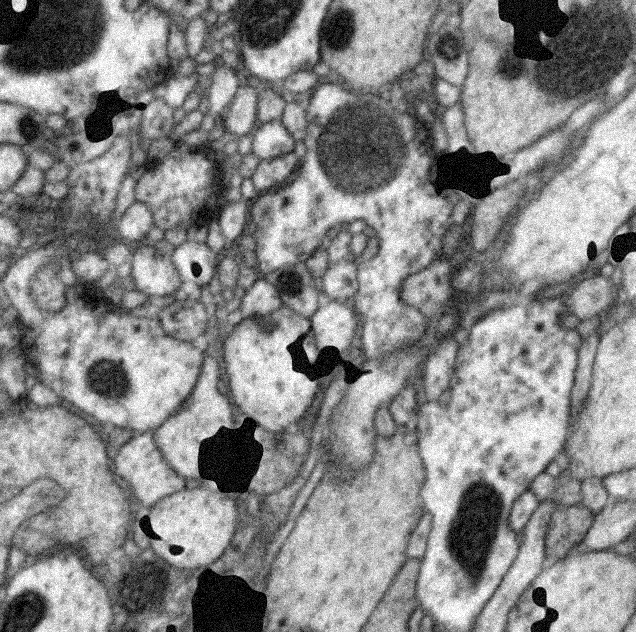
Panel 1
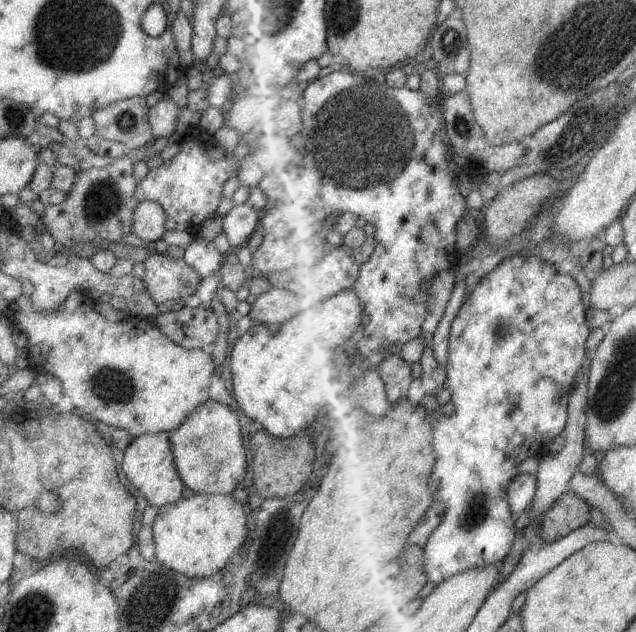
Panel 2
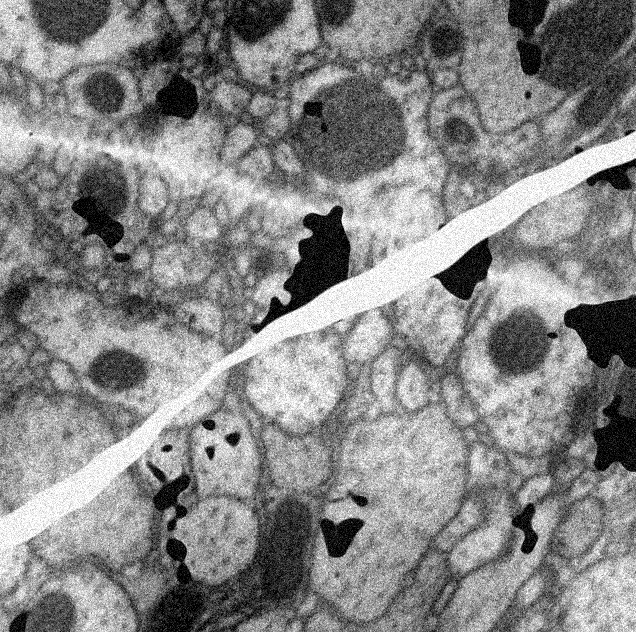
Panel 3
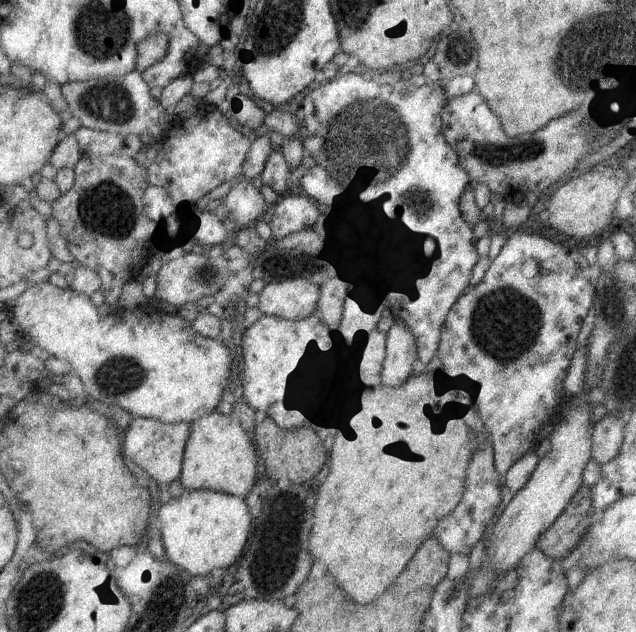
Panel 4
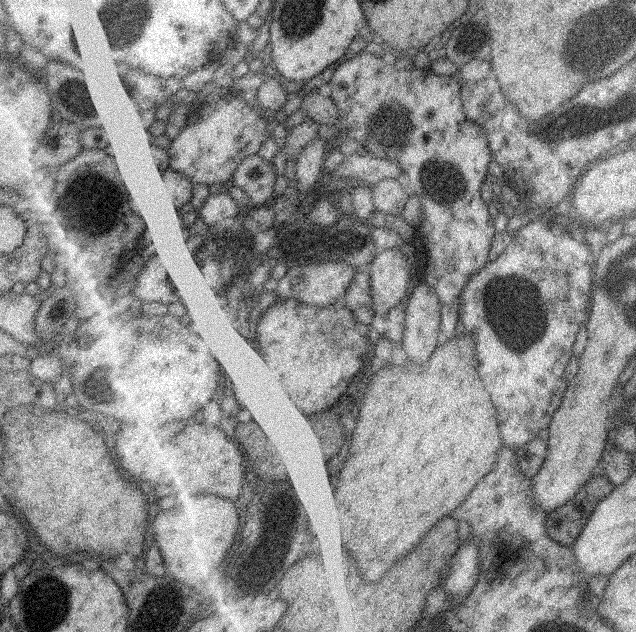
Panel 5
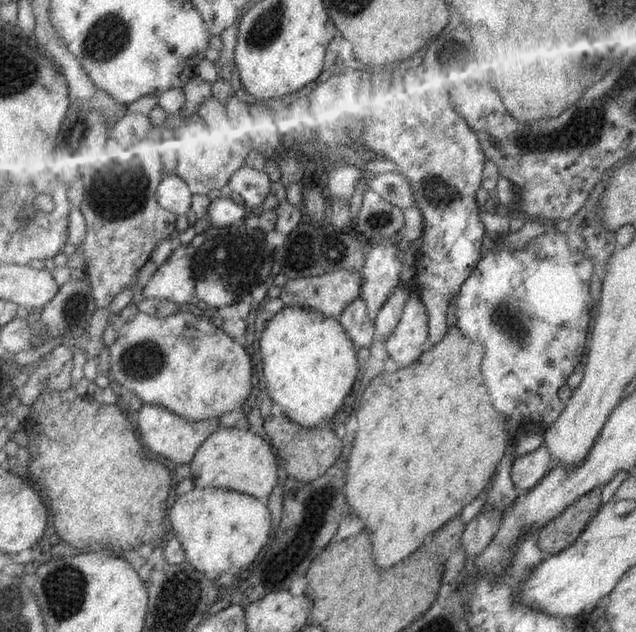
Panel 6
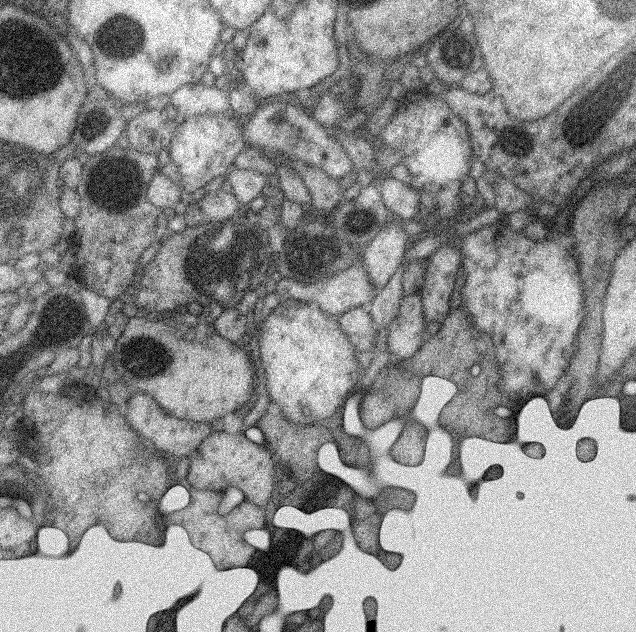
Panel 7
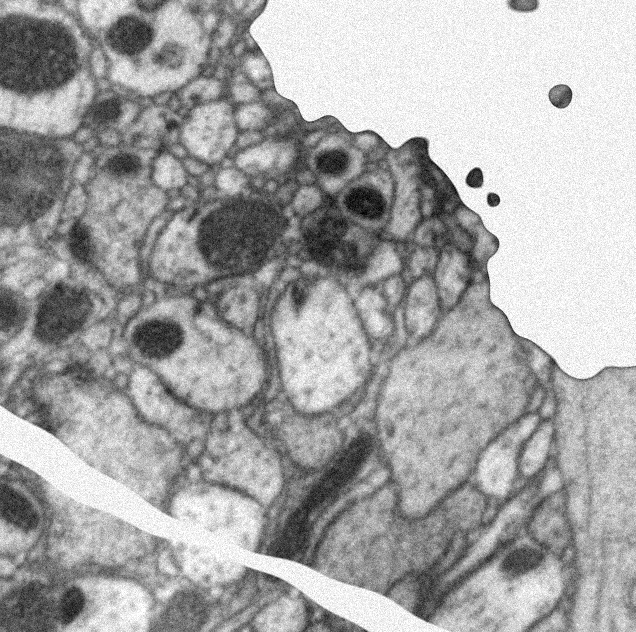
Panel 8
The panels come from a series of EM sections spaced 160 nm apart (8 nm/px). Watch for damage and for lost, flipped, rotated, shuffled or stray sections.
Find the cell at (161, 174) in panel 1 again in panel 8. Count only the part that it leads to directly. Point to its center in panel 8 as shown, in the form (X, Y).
(209, 135)

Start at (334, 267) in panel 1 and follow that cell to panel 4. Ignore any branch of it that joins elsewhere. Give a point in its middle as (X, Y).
(334, 293)

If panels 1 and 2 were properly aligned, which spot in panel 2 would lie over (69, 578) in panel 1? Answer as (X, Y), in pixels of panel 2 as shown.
(71, 585)

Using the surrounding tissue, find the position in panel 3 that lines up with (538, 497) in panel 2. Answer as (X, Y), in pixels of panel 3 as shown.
(550, 509)

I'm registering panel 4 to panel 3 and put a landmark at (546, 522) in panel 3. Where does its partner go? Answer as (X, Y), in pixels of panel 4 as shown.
(537, 518)

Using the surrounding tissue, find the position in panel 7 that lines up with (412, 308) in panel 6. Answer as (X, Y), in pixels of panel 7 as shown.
(405, 309)

